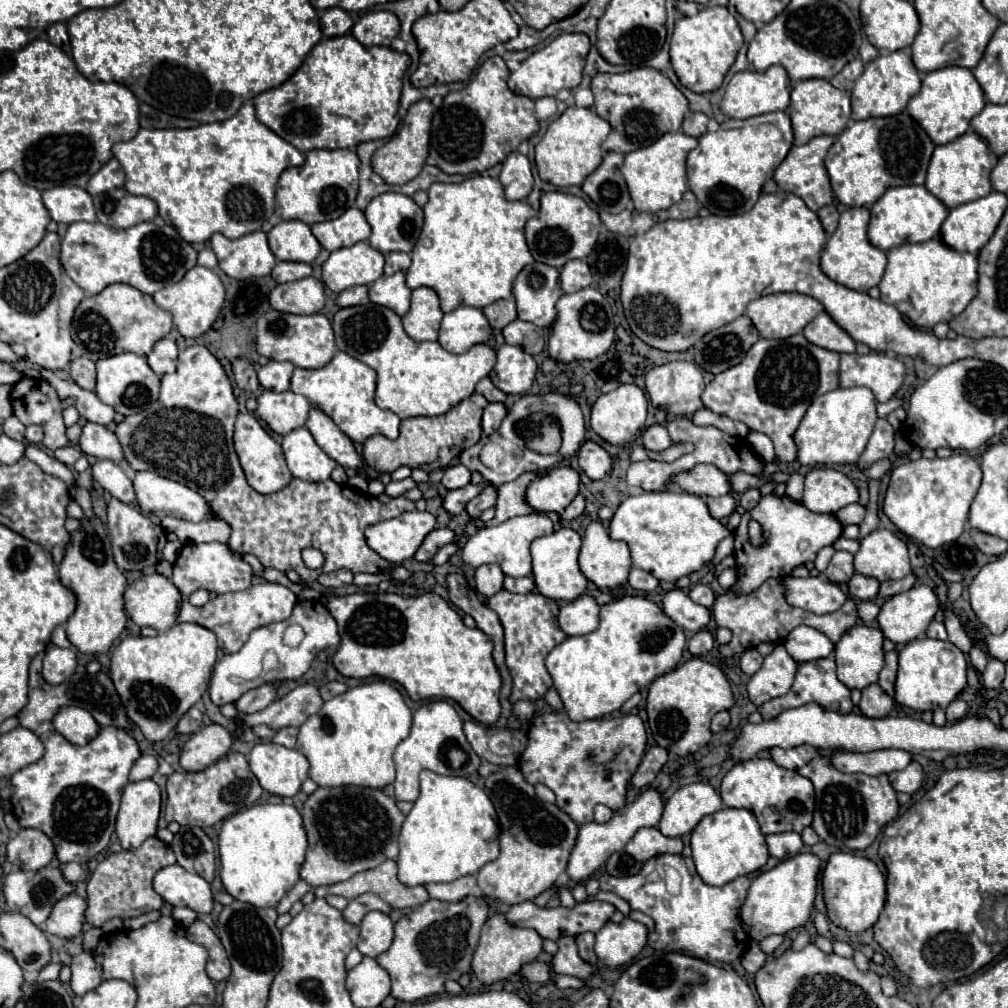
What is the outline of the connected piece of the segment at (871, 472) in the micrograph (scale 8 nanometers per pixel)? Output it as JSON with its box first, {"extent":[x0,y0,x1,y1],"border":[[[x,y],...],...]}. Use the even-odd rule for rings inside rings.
{"extent":[863,458,891,478],"border":[[[885,458],[885,460],[875,462],[873,466],[869,466],[869,470],[865,470],[863,474],[865,474],[867,478],[883,478],[883,474],[887,474],[889,470],[891,470],[891,460]]]}

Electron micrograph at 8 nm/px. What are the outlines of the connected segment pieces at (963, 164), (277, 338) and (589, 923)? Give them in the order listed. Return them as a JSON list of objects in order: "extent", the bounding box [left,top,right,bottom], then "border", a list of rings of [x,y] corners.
[{"extent":[925,130,995,208],"border":[[[969,130],[953,142],[935,146],[935,152],[933,152],[933,158],[931,158],[931,164],[927,170],[925,188],[933,196],[937,196],[947,208],[955,208],[955,206],[973,202],[991,192],[989,174],[991,174],[993,164],[995,164],[995,156],[991,154],[987,142],[979,134]]]},{"extent":[257,310,335,368],"border":[[[269,310],[257,320],[257,352],[269,360],[287,360],[299,368],[327,366],[335,354],[331,322],[323,314],[297,316]]]},{"extent":[507,900,615,942],"border":[[[527,900],[521,904],[511,906],[511,910],[507,912],[507,922],[511,922],[513,926],[523,926],[523,928],[533,928],[539,932],[541,938],[549,938],[553,942],[559,942],[559,938],[563,934],[567,936],[577,936],[583,932],[599,932],[601,926],[613,916],[615,906],[609,902],[581,902],[575,904],[573,908],[565,908],[565,906],[557,906],[557,908],[541,908],[535,902]]]}]

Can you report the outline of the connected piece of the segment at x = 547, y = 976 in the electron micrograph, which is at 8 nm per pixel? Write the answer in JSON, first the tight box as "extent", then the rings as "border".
{"extent":[519,962,551,984],"border":[[[529,962],[529,964],[523,964],[521,966],[521,972],[519,972],[525,980],[529,982],[537,982],[537,984],[545,984],[551,980],[551,968],[545,964],[545,962]]]}

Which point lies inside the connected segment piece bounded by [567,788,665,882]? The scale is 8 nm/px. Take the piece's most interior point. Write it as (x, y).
(595, 842)

